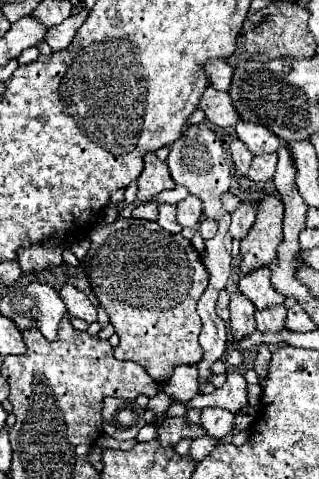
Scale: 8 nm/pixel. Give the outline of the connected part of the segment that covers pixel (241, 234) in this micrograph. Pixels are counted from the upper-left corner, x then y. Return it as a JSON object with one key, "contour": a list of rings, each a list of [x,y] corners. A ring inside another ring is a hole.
{"contour":[[[242,203],[242,207],[232,213],[232,225],[230,225],[232,239],[242,241],[248,235],[250,227],[254,223],[254,215],[256,215],[256,207],[246,205],[246,203]]]}

